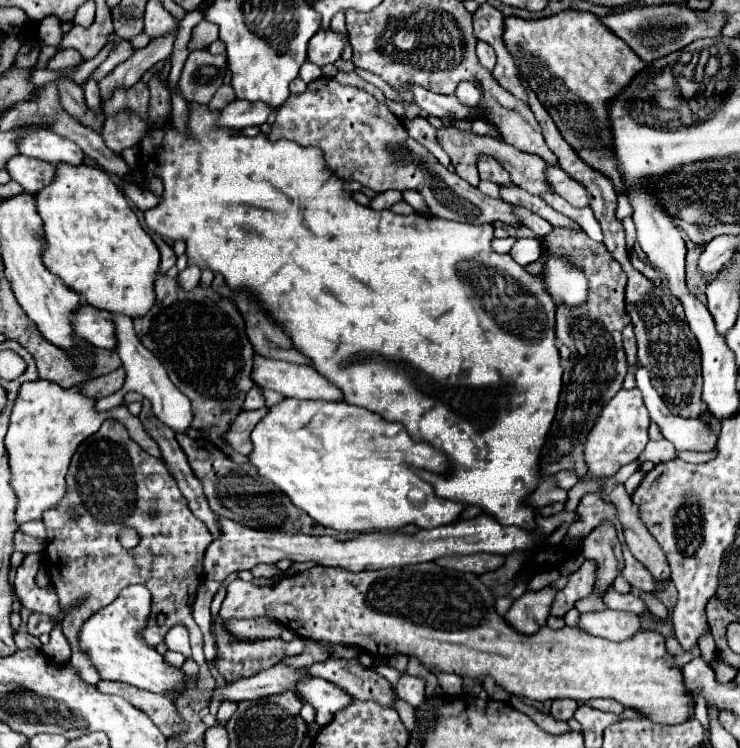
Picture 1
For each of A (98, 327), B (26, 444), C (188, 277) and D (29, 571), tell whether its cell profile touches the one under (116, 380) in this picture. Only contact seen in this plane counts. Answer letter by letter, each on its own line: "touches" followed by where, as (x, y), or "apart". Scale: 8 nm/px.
A: apart
B: touches (85, 394)
C: apart
D: apart

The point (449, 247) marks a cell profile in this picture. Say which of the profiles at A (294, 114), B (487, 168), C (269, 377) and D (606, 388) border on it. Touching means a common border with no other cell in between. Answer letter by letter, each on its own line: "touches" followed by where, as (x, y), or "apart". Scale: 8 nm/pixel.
A: touches (309, 146)
B: apart
C: touches (329, 380)
D: touches (551, 422)

